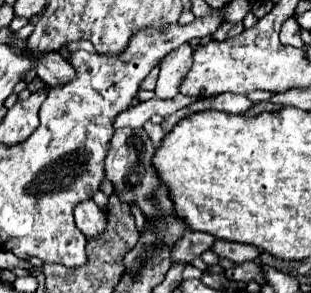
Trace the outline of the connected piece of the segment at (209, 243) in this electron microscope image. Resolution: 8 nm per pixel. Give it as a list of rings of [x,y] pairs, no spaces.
[[[186,230],[186,234],[182,234],[182,238],[174,244],[174,250],[170,250],[170,260],[174,264],[190,264],[192,258],[210,250],[214,246],[214,242],[216,240],[206,232]]]

